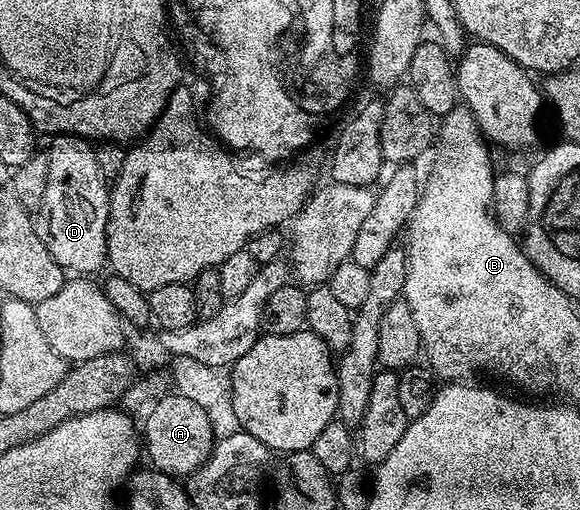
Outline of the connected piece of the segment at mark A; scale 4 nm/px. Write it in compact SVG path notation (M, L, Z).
M176 392L170 396L158 396L148 406L145 429L143 425L143 453L146 458L149 456L148 464L160 473L165 473L168 477L189 479L211 455L215 436L207 411L199 403Z

